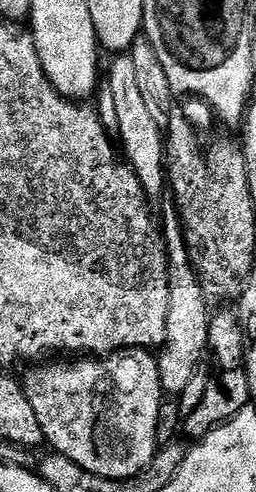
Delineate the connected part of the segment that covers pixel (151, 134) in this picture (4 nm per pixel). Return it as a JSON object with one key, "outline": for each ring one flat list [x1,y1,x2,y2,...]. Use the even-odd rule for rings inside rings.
{"outline":[[117,55,112,58,113,66,108,66,107,80,111,83,115,95,116,115,119,118,119,145,124,158,132,165,145,196,150,199,164,198,167,193,167,170,165,167,165,133,155,123,147,108,147,102,139,88,135,63,128,55],[125,148,125,149,124,149],[165,193,165,195,164,195]]}

